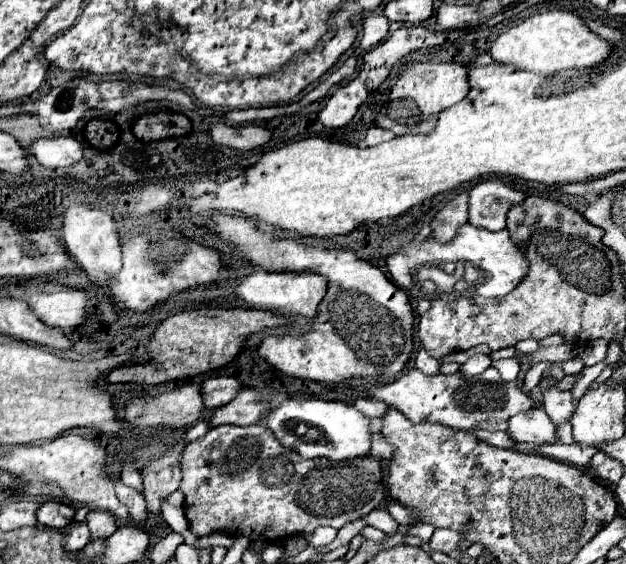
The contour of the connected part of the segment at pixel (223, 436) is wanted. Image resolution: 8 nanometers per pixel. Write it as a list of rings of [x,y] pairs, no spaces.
[[[215,426],[203,438],[185,446],[179,468],[183,474],[179,490],[185,494],[185,516],[189,528],[197,538],[205,538],[213,532],[225,532],[229,536],[245,536],[255,540],[279,540],[299,534],[313,534],[319,526],[341,528],[347,522],[359,520],[375,510],[383,496],[383,468],[375,458],[331,462],[327,458],[305,460],[297,452],[285,448],[269,428],[253,426]]]

